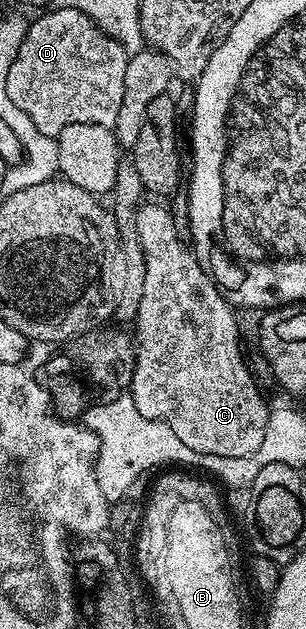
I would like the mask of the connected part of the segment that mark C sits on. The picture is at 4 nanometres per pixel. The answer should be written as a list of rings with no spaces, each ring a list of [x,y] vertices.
[[[144,203],[135,214],[137,234],[141,234],[141,246],[145,250],[145,290],[141,290],[141,306],[133,321],[135,369],[133,370],[129,395],[133,398],[137,410],[141,410],[141,414],[145,414],[145,418],[163,421],[170,430],[177,434],[178,438],[181,438],[182,442],[189,446],[190,450],[195,450],[197,454],[217,455],[222,458],[245,458],[253,455],[261,446],[262,438],[265,437],[269,405],[267,406],[266,398],[259,393],[259,388],[255,385],[257,380],[249,367],[249,360],[247,364],[246,358],[243,357],[243,348],[239,345],[239,324],[235,321],[236,309],[228,304],[222,292],[219,291],[219,287],[204,272],[197,262],[194,251],[189,247],[188,241],[184,237],[183,240],[179,237],[179,228],[175,225],[174,218],[159,205],[162,203],[151,203],[155,204]]]

